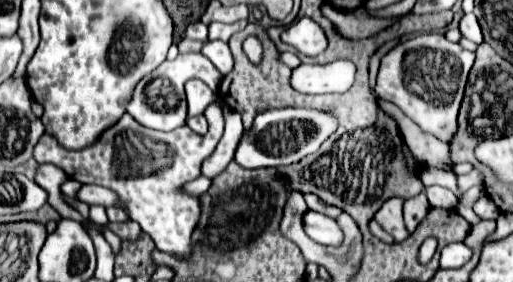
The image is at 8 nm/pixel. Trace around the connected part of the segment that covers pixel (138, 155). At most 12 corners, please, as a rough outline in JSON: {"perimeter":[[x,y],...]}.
{"perimeter":[[123,114],[93,144],[43,134],[35,160],[119,196],[157,250],[187,260],[223,126],[159,132]]}

